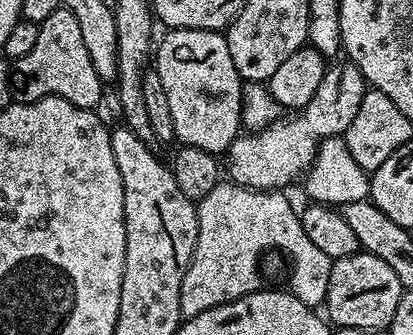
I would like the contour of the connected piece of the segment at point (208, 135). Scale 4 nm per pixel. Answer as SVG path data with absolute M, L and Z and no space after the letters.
M172 29L164 32L163 42L158 42L153 53L154 72L161 75L165 95L173 115L176 138L184 145L201 147L216 155L226 154L227 148L240 136L243 125L243 86L233 58L229 55L227 38L222 32L213 29Z

